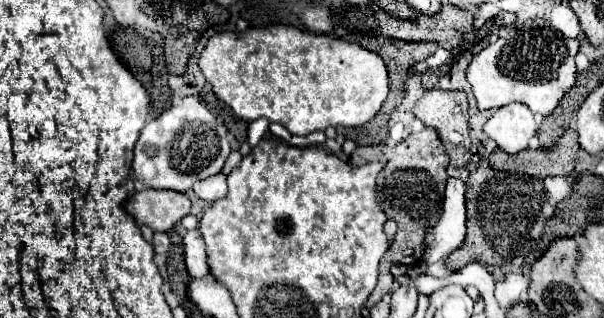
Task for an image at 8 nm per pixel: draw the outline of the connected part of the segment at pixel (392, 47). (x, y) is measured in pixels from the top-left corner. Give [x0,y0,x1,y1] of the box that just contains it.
[363,36,439,112]

